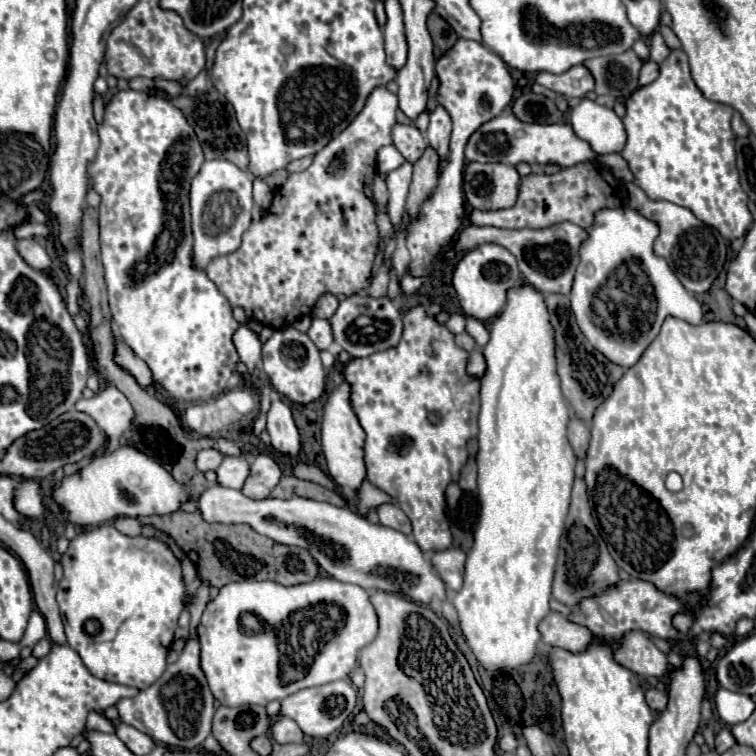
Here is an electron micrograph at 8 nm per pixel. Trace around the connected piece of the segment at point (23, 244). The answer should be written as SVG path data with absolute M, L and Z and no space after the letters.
M22 238L16 242L16 248L20 252L20 256L36 270L48 270L50 268L50 256L44 250L42 244L38 244L34 238Z

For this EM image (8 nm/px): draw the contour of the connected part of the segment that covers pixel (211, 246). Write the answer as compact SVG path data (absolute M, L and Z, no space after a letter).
M206 160L192 180L190 208L192 208L192 230L194 230L194 264L206 268L216 256L236 252L242 242L242 234L248 230L254 212L252 198L252 176L240 170L230 160Z

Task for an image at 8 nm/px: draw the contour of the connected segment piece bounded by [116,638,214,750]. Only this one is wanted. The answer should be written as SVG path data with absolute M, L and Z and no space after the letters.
M192 638L182 650L180 658L166 666L164 674L146 690L140 690L134 698L124 698L116 704L120 720L138 728L170 748L194 750L210 734L214 716L214 696L208 688L208 680L200 668L200 644Z

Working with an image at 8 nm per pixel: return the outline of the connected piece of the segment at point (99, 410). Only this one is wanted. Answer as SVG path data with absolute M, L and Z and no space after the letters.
M108 386L106 390L94 394L90 400L78 400L76 410L92 416L94 422L106 432L110 452L112 448L118 448L122 434L130 428L134 420L134 410L130 402L114 386Z

